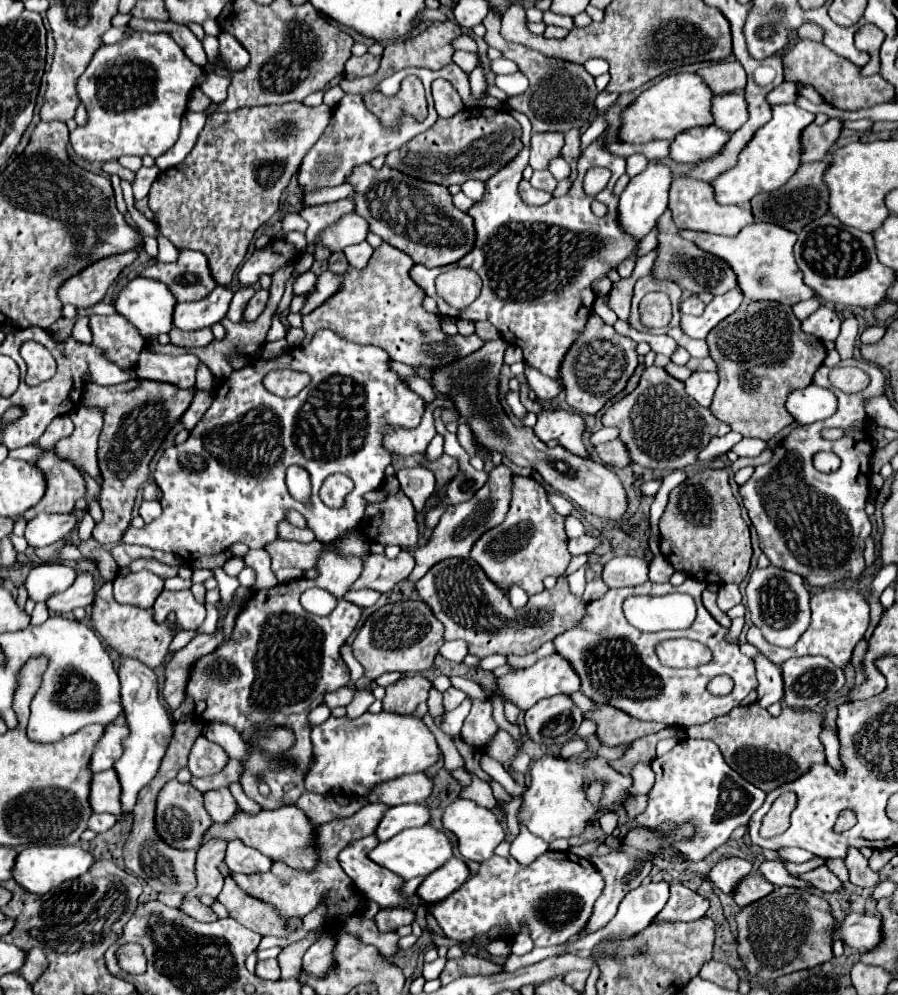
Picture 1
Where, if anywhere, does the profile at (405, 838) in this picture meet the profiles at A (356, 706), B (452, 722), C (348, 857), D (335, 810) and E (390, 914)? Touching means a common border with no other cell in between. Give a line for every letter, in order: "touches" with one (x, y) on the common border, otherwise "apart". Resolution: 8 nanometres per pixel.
A: apart
B: apart
C: touches (382, 866)
D: apart
E: apart

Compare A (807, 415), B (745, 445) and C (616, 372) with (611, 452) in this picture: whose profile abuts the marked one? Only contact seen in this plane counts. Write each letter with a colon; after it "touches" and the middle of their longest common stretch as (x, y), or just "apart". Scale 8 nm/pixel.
A: apart
B: apart
C: apart

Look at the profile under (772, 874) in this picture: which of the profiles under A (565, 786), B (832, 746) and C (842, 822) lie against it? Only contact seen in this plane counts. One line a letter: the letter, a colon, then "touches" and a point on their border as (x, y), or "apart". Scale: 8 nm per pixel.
A: apart
B: apart
C: apart

